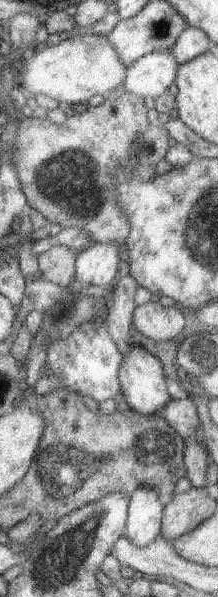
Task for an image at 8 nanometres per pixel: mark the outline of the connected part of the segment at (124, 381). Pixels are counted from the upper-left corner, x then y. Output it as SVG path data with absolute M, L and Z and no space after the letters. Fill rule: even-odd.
M130 344L122 346L122 358L118 364L118 384L120 384L120 394L124 396L124 402L128 404L128 408L132 408L132 412L140 414L156 412L170 398L164 380L166 376L162 364L154 354L150 354L140 346L130 346Z

